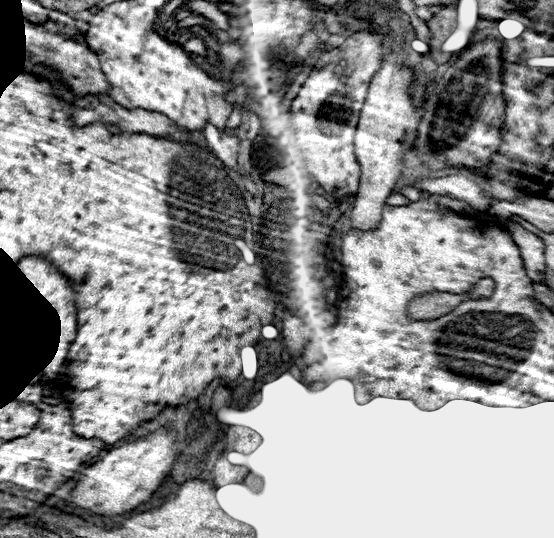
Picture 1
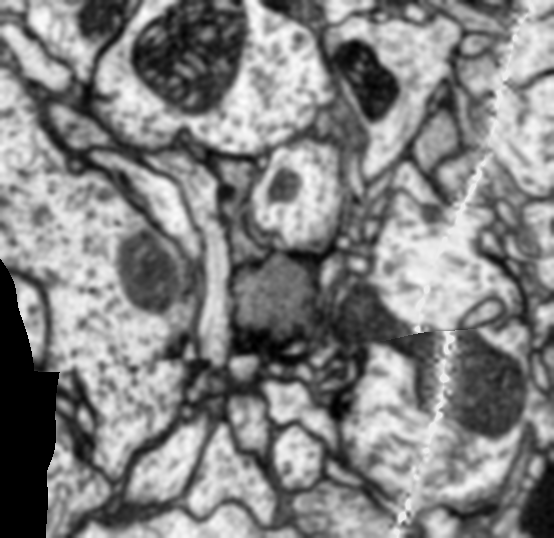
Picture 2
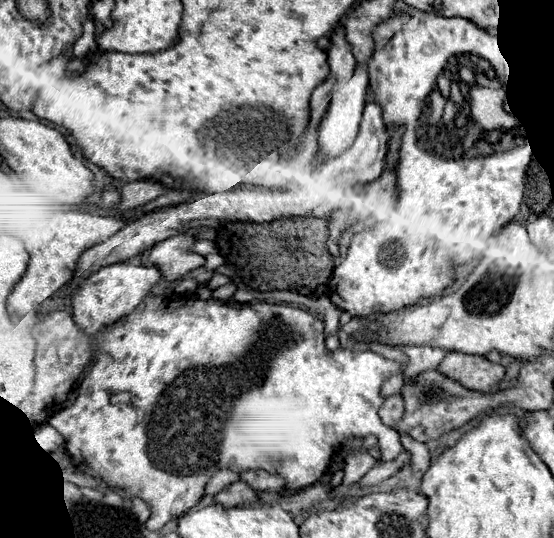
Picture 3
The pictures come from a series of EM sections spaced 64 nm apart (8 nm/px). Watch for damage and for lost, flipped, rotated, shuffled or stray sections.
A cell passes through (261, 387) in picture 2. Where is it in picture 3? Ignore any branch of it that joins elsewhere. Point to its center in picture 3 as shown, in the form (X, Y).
(171, 253)

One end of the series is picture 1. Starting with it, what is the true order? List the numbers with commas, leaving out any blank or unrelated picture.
1, 3, 2

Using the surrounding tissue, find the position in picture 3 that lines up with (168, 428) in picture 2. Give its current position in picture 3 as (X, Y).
(96, 163)

